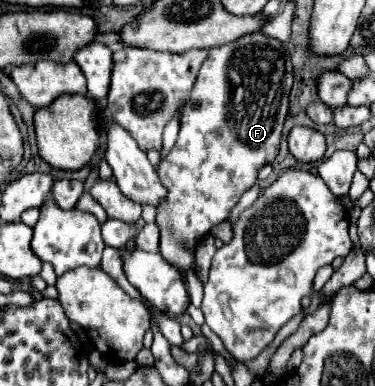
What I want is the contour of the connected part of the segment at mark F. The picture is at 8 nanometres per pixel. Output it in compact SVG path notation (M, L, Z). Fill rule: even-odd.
M250 33L232 43L208 49L208 59L200 67L190 101L180 117L178 141L156 171L168 189L156 215L156 223L160 227L160 255L176 269L192 269L196 245L210 233L212 227L228 219L230 209L238 203L242 193L256 183L258 171L276 159L282 127L290 109L292 83L292 59L286 45L278 39L262 33Z

